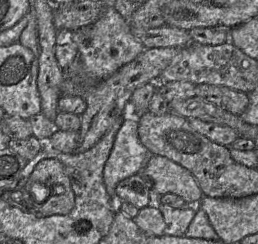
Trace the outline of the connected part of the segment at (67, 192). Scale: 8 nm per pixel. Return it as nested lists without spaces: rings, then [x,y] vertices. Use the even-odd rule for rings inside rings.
[[[56,159],[40,161],[34,168],[21,192],[30,200],[30,189],[34,183],[41,183],[50,189],[50,196],[41,204],[34,203],[33,212],[40,216],[65,215],[75,206],[75,195],[63,164]]]

